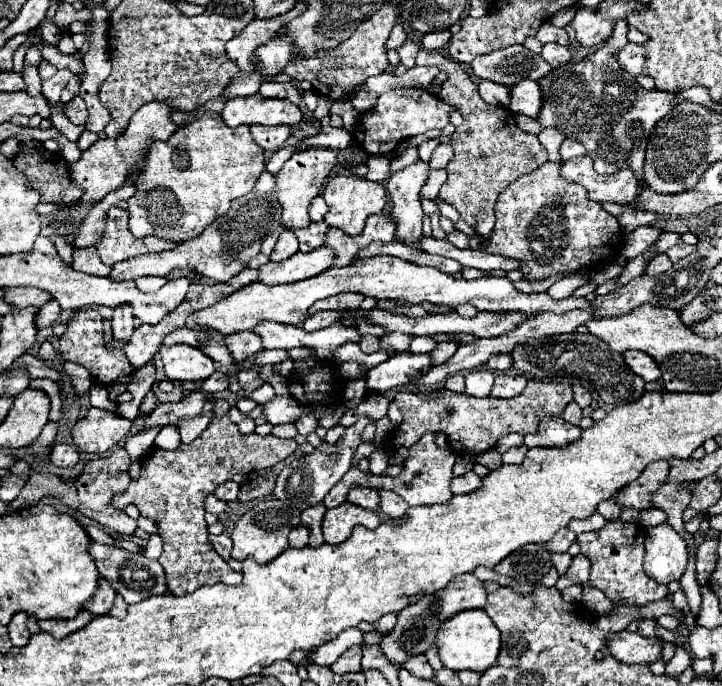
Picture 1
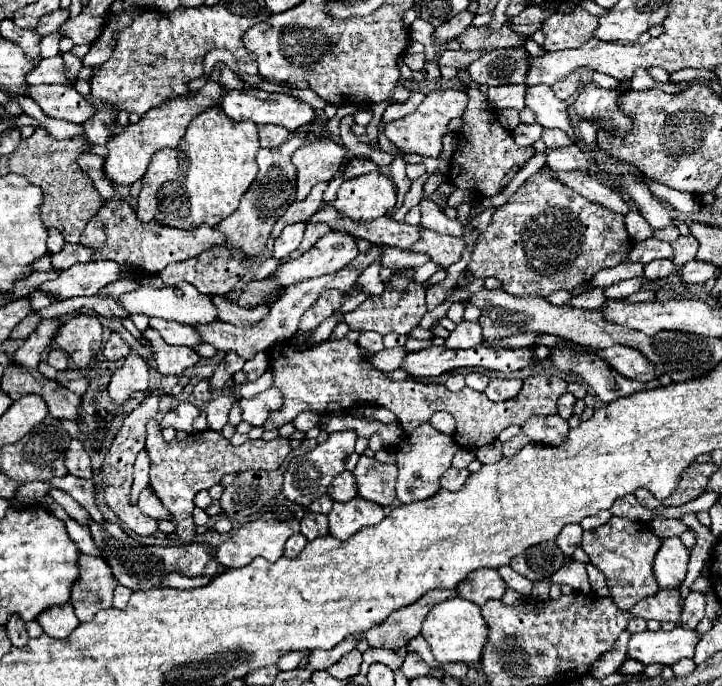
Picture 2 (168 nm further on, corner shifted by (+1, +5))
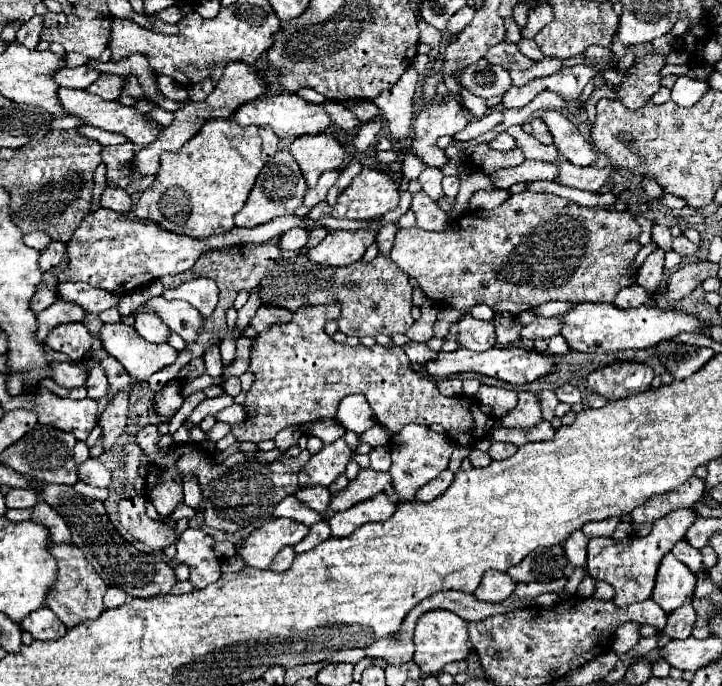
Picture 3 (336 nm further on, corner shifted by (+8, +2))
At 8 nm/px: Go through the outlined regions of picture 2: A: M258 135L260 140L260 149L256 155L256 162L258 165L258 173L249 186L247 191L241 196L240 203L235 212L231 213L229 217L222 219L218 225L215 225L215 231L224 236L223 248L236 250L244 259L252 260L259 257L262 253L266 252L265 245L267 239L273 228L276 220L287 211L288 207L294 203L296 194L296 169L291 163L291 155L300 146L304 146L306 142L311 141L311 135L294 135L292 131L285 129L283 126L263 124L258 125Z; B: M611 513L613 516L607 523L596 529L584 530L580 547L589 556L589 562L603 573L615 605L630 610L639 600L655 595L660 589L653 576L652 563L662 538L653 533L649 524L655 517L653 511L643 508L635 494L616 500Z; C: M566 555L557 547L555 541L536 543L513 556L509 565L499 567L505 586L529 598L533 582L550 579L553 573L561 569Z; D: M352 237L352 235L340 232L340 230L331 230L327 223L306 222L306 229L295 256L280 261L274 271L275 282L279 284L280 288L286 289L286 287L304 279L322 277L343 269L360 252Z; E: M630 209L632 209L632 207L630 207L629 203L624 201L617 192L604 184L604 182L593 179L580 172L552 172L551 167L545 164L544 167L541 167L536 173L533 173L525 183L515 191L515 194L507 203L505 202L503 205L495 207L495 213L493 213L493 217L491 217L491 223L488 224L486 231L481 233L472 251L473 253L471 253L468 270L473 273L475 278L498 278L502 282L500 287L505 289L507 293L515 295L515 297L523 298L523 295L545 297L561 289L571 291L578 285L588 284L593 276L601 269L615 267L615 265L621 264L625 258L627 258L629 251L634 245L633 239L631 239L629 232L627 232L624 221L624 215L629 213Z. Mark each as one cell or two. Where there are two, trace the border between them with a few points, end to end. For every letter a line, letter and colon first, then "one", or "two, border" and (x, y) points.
A: two, border (292, 134), (279, 146), (260, 148)
B: two, border (613, 515), (625, 516), (648, 523)
C: two, border (508, 566), (526, 576), (532, 582)
D: two, border (332, 230), (329, 230), (319, 238), (305, 252), (295, 256)
E: two, border (551, 173), (589, 201), (602, 204), (610, 210), (623, 215)

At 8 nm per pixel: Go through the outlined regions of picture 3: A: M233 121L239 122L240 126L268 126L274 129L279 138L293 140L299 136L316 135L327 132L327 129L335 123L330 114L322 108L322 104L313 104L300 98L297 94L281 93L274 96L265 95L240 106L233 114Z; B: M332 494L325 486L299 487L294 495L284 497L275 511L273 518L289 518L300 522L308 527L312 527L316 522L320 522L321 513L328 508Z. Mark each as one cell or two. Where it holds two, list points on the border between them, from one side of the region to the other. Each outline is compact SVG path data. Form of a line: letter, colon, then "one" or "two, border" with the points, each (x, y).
A: one
B: two, border (293, 495), (307, 507), (320, 513)

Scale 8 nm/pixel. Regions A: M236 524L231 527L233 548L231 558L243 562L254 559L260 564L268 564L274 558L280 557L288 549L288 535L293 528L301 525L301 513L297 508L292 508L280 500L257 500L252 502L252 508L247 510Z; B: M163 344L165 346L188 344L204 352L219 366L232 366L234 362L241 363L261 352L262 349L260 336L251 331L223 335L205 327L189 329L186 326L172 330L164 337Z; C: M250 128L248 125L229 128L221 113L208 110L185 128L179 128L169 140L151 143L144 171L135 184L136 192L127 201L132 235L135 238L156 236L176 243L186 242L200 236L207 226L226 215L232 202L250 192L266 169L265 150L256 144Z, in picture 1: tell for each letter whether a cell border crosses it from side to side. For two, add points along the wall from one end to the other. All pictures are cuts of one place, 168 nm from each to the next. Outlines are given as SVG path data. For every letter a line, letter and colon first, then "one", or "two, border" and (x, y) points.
A: one
B: two, border (225, 335), (224, 343), (235, 361)
C: one

